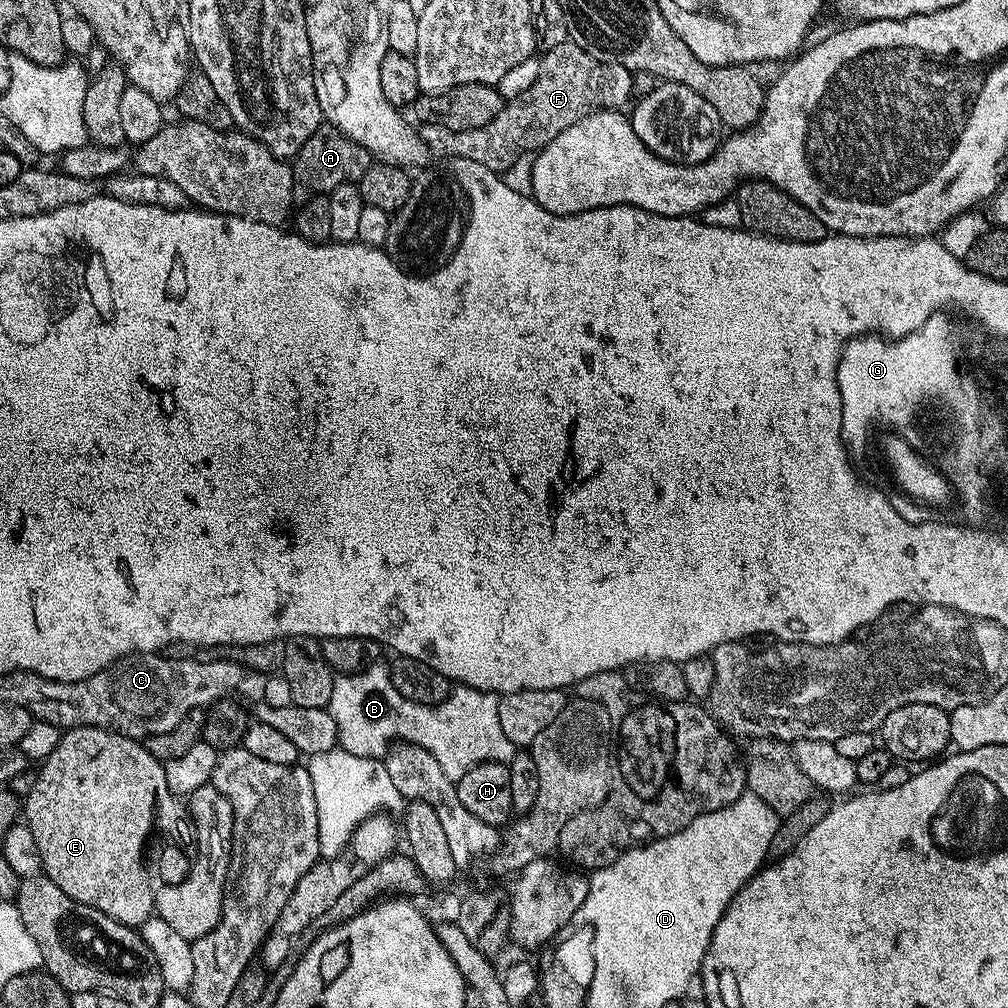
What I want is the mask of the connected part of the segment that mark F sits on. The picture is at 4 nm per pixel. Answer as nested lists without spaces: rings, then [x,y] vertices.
[[[571,42],[554,46],[543,53],[534,84],[524,94],[507,101],[494,122],[486,122],[486,126],[478,126],[478,130],[461,132],[425,124],[419,129],[420,137],[429,153],[436,155],[437,152],[445,158],[470,158],[503,174],[522,155],[545,148],[562,130],[574,126],[583,116],[623,109],[623,104],[633,99],[632,80],[633,73],[626,66],[594,58],[586,54],[582,46]]]

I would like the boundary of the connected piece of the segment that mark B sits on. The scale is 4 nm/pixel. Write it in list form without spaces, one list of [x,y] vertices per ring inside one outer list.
[[[377,662],[361,672],[337,675],[336,681],[334,682],[332,697],[330,698],[327,709],[332,713],[332,717],[336,723],[336,738],[339,747],[343,749],[343,751],[378,760],[388,755],[388,750],[393,747],[395,740],[407,742],[409,744],[417,744],[418,746],[422,746],[430,754],[434,754],[434,758],[438,758],[438,766],[442,766],[442,770],[446,770],[446,778],[455,781],[461,780],[474,766],[484,764],[488,760],[497,761],[499,764],[508,764],[516,756],[518,751],[517,746],[508,740],[500,725],[499,695],[495,692],[480,692],[476,688],[473,688],[471,692],[460,692],[460,696],[456,696],[456,720],[448,720],[448,712],[420,712],[420,708],[412,708],[412,705],[414,705],[414,701],[402,698],[402,694],[398,694],[398,690],[394,690],[394,682],[392,681],[392,673],[389,665],[387,663],[384,664],[384,662]]]

